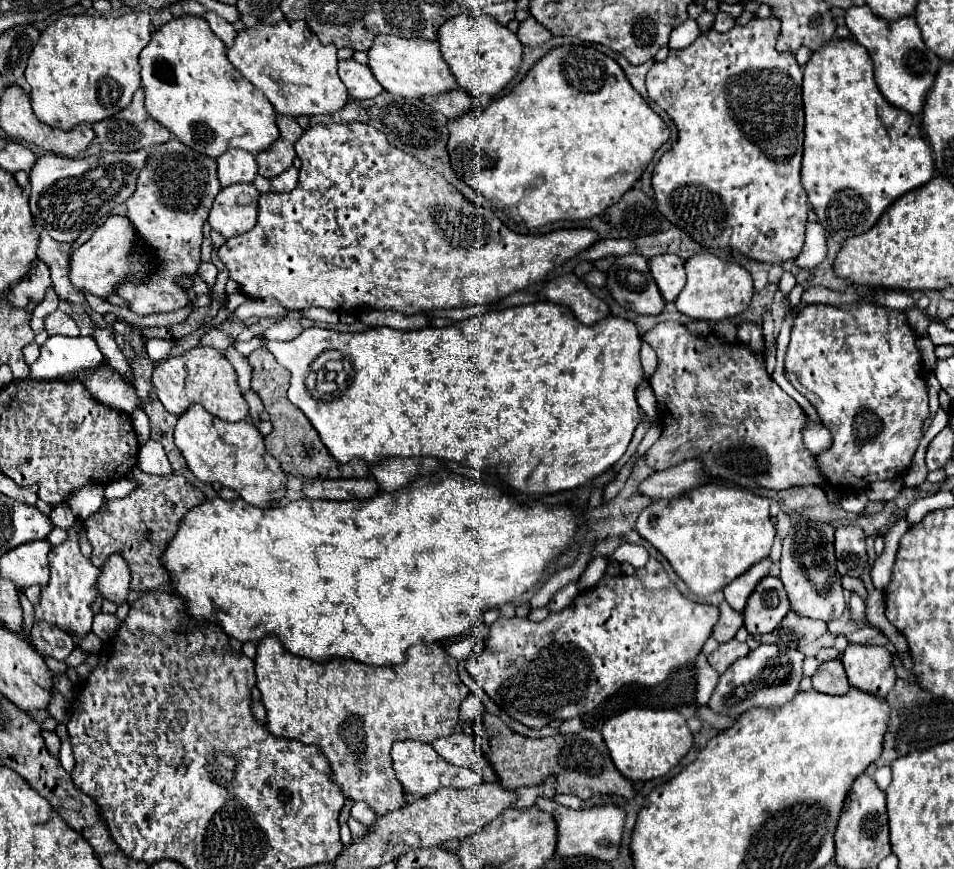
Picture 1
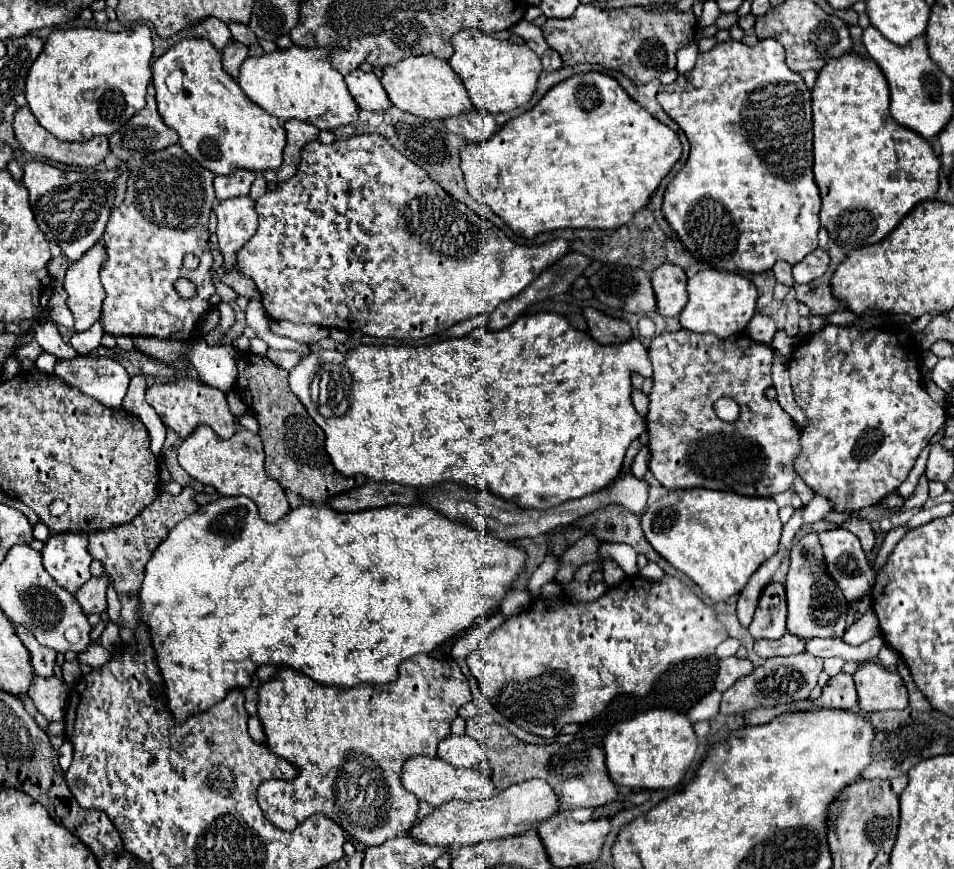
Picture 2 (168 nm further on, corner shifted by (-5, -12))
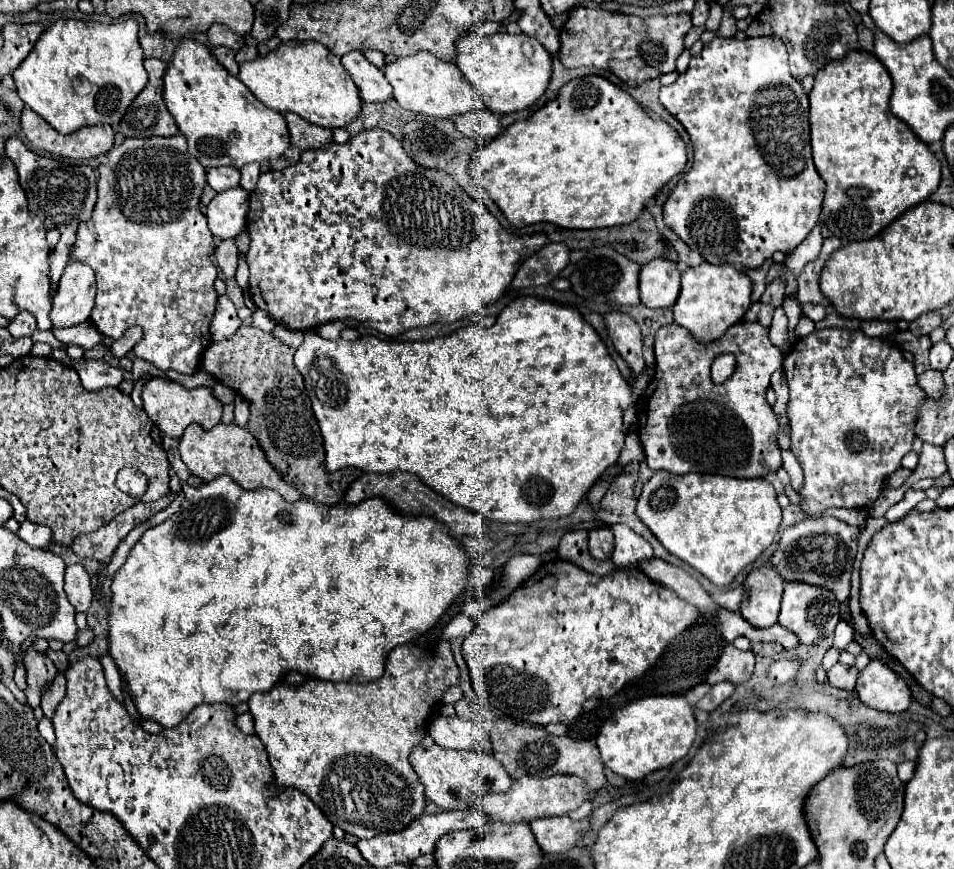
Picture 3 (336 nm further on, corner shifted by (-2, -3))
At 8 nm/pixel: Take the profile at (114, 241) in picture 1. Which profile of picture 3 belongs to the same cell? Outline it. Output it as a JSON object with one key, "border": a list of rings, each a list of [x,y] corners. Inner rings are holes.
{"border":[[[70,262],[60,278],[60,288],[52,298],[50,320],[54,328],[68,328],[88,320],[92,310],[92,294],[96,294],[96,280],[90,266]]]}

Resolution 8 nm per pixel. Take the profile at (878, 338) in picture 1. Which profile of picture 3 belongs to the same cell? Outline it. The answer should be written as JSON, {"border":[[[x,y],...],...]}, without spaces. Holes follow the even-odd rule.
{"border":[[[824,328],[824,330],[814,330],[812,334],[808,334],[806,338],[800,338],[792,352],[786,354],[784,358],[784,372],[786,372],[786,380],[788,380],[788,388],[790,388],[790,398],[788,398],[788,420],[790,420],[790,438],[792,438],[792,452],[798,458],[802,470],[804,470],[804,484],[800,488],[800,508],[808,514],[808,516],[818,516],[820,512],[828,510],[828,508],[862,508],[862,506],[872,506],[876,502],[876,498],[880,496],[886,478],[900,468],[900,460],[906,452],[912,450],[912,440],[914,440],[914,408],[920,404],[920,400],[926,398],[924,390],[920,390],[916,386],[916,374],[914,374],[914,366],[912,362],[904,360],[902,352],[894,346],[890,346],[886,340],[882,338],[868,338],[864,332],[856,330],[840,330],[840,328]]]}

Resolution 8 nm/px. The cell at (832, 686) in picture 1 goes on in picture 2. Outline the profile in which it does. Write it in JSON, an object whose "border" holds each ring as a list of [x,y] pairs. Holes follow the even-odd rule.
{"border":[[[839,673],[827,681],[821,693],[821,705],[829,709],[849,709],[857,711],[857,691],[853,685],[853,677]]]}

